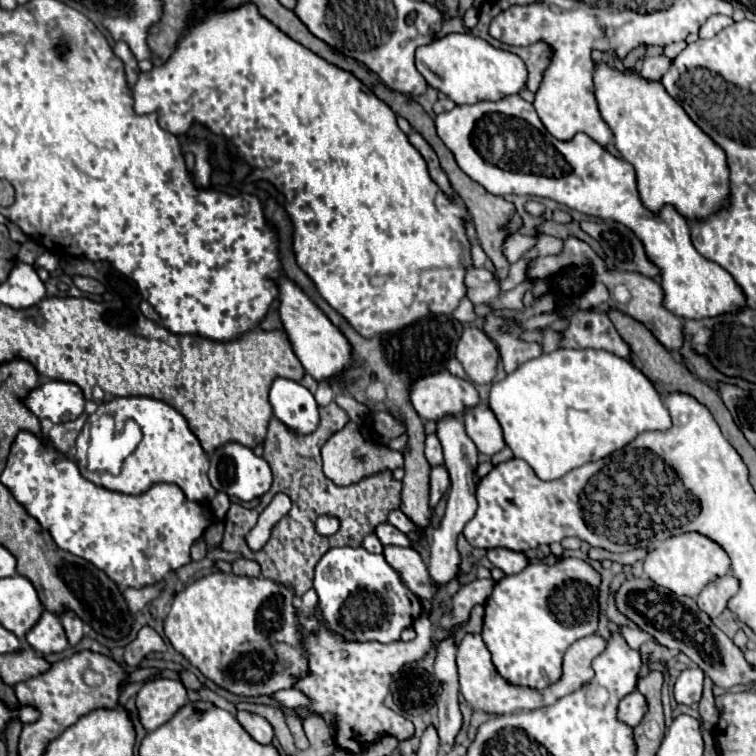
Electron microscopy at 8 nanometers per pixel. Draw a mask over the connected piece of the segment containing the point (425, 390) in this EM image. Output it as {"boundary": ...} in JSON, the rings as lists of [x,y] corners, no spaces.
{"boundary":[[[438,372],[412,384],[412,404],[420,418],[438,422],[444,416],[460,418],[468,408],[478,406],[478,392],[472,382]]]}

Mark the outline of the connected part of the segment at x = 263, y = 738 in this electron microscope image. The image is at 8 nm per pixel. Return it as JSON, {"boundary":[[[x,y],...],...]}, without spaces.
{"boundary":[[[238,712],[238,722],[242,724],[242,728],[258,742],[258,744],[272,744],[274,738],[274,730],[270,726],[270,722],[258,714],[252,712]]]}

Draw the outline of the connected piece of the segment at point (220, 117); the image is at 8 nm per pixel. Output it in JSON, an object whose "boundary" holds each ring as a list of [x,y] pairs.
{"boundary":[[[246,4],[230,12],[220,12],[214,8],[200,10],[196,24],[188,28],[186,36],[178,42],[178,48],[174,50],[170,60],[160,68],[152,68],[150,72],[140,74],[132,92],[134,92],[136,114],[158,112],[160,126],[178,136],[184,134],[192,122],[208,126],[214,134],[222,134],[224,138],[228,138],[234,152],[238,152],[240,158],[244,158],[250,166],[254,166],[254,178],[264,178],[272,182],[286,196],[284,208],[294,222],[294,252],[298,266],[310,276],[322,298],[336,312],[340,312],[362,336],[372,338],[382,332],[394,332],[430,314],[452,314],[458,308],[460,300],[466,296],[464,274],[466,268],[472,266],[470,240],[466,236],[466,222],[470,220],[470,214],[466,206],[452,202],[452,198],[446,192],[442,192],[438,184],[434,184],[434,180],[428,174],[424,158],[408,142],[408,136],[398,128],[396,114],[390,110],[388,104],[376,98],[374,92],[370,92],[370,88],[366,88],[350,72],[336,68],[334,64],[322,60],[320,56],[314,56],[314,52],[310,52],[308,48],[302,48],[302,44],[290,40],[284,32],[274,28],[274,24],[262,18],[258,14],[258,8],[254,8],[254,4]]]}

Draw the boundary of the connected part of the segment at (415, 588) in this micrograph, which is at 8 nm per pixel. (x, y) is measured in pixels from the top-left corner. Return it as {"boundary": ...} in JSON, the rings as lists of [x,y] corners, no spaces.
{"boundary":[[[386,546],[384,556],[388,564],[402,576],[404,584],[422,600],[432,600],[438,592],[438,586],[432,582],[428,574],[428,566],[422,556],[414,548],[402,546]]]}

